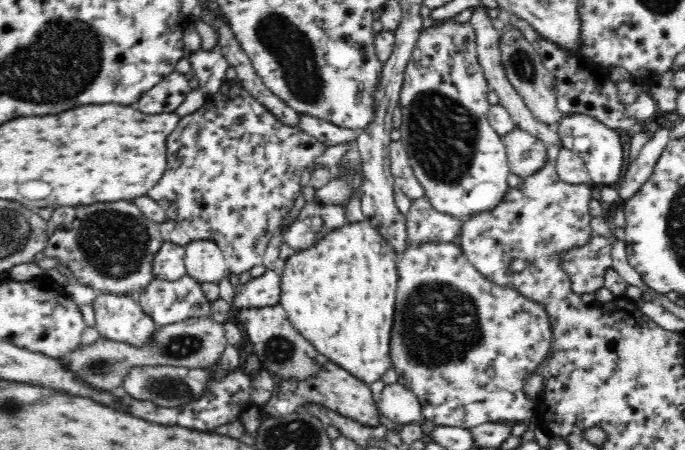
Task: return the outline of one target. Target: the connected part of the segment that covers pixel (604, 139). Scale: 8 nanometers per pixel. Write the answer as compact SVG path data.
M586 114L565 115L555 129L561 140L561 147L578 153L582 157L592 183L613 186L620 180L622 166L624 166L624 152L620 134L616 129Z

